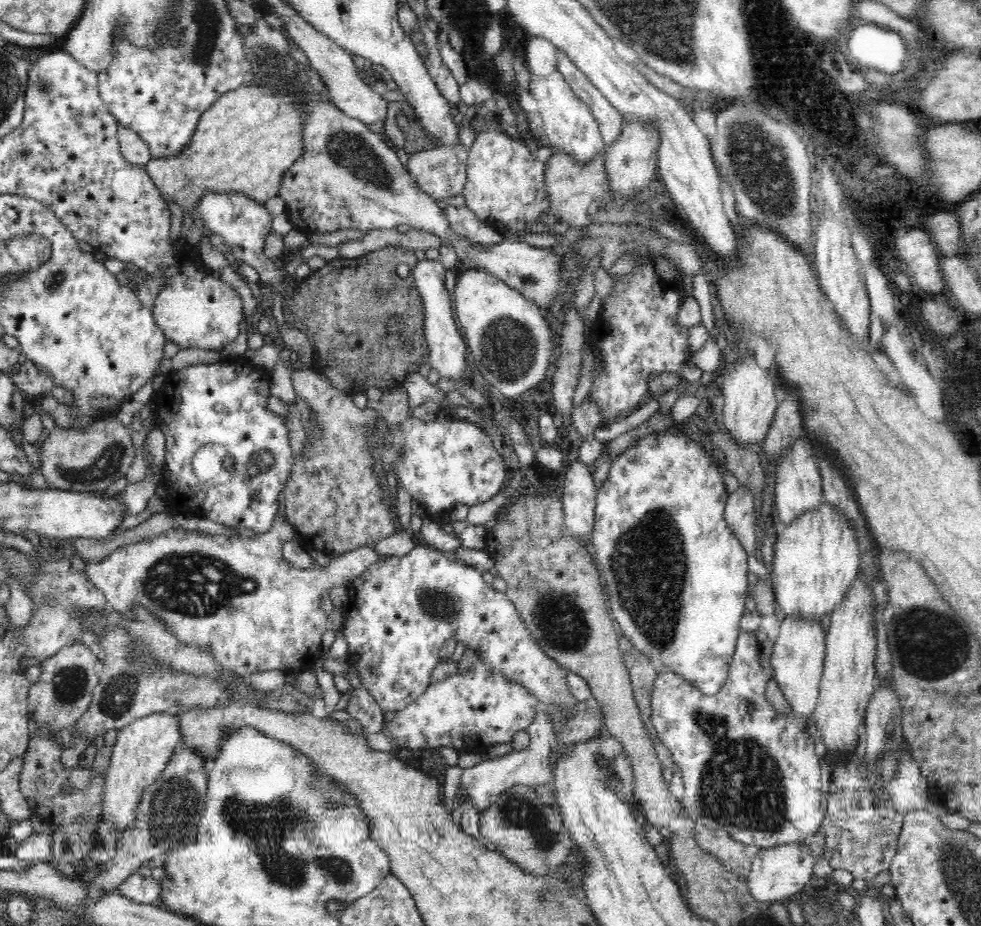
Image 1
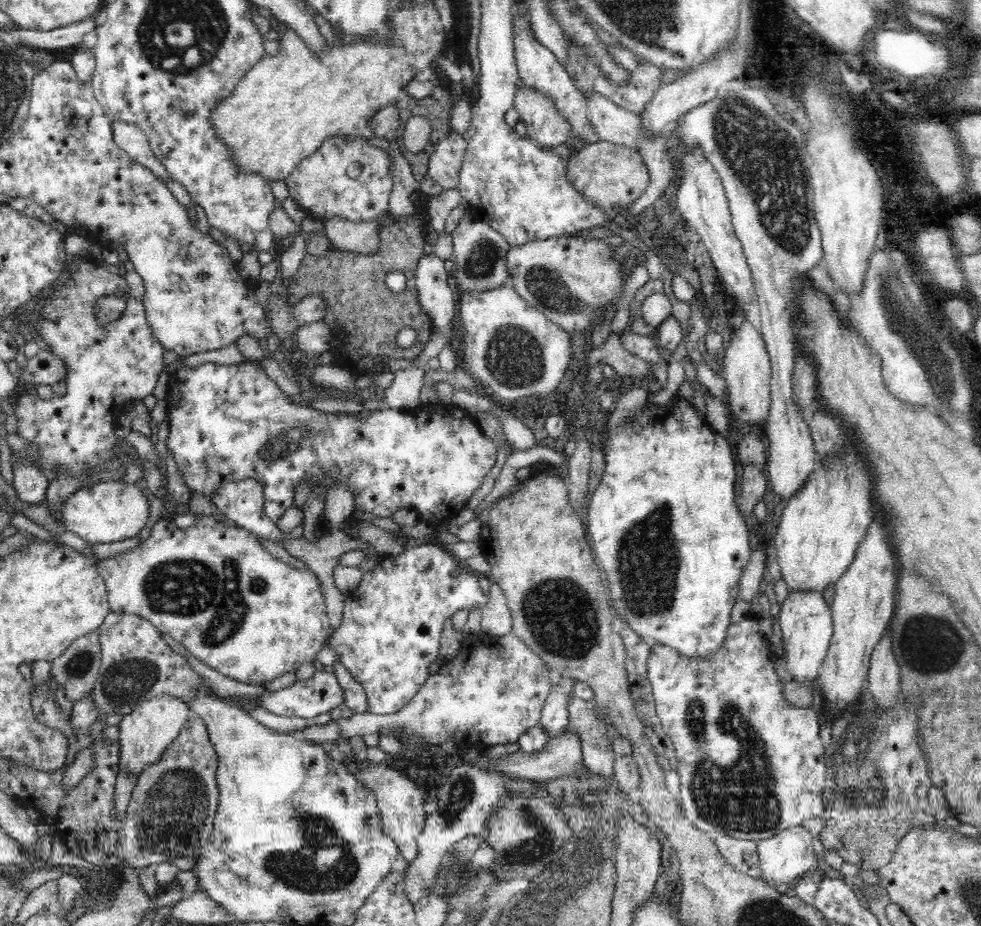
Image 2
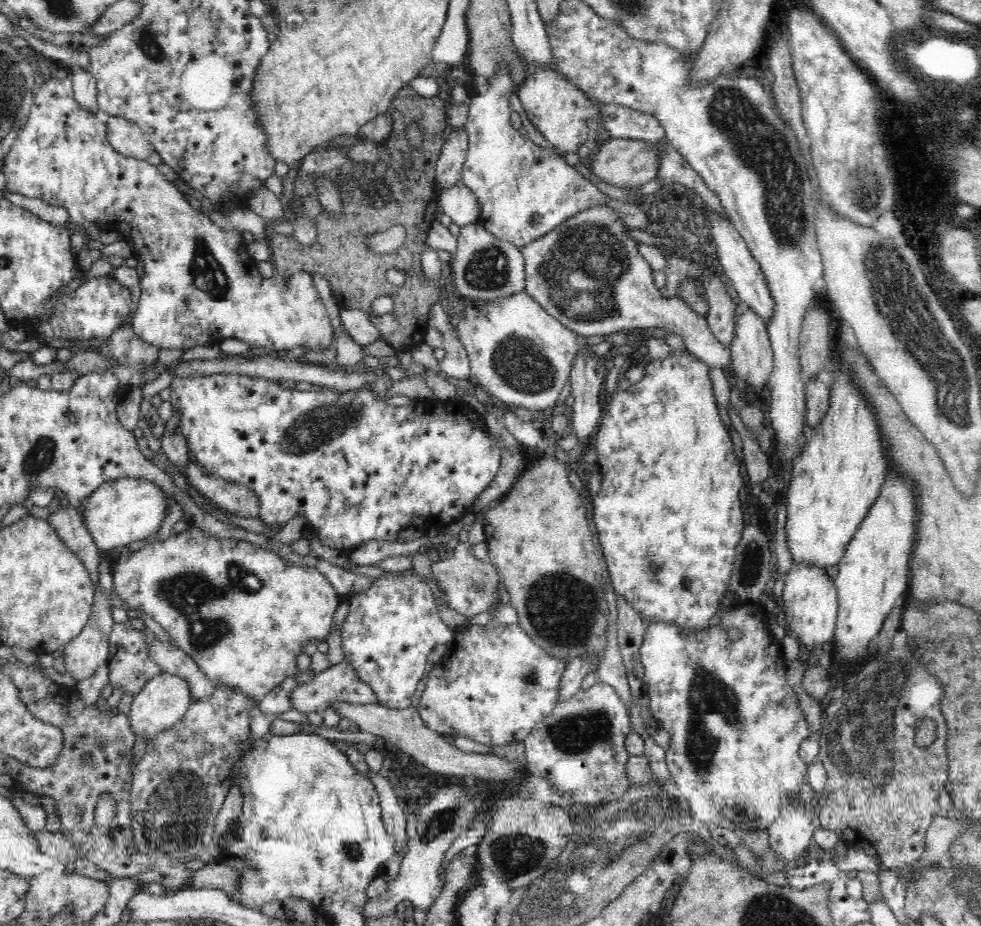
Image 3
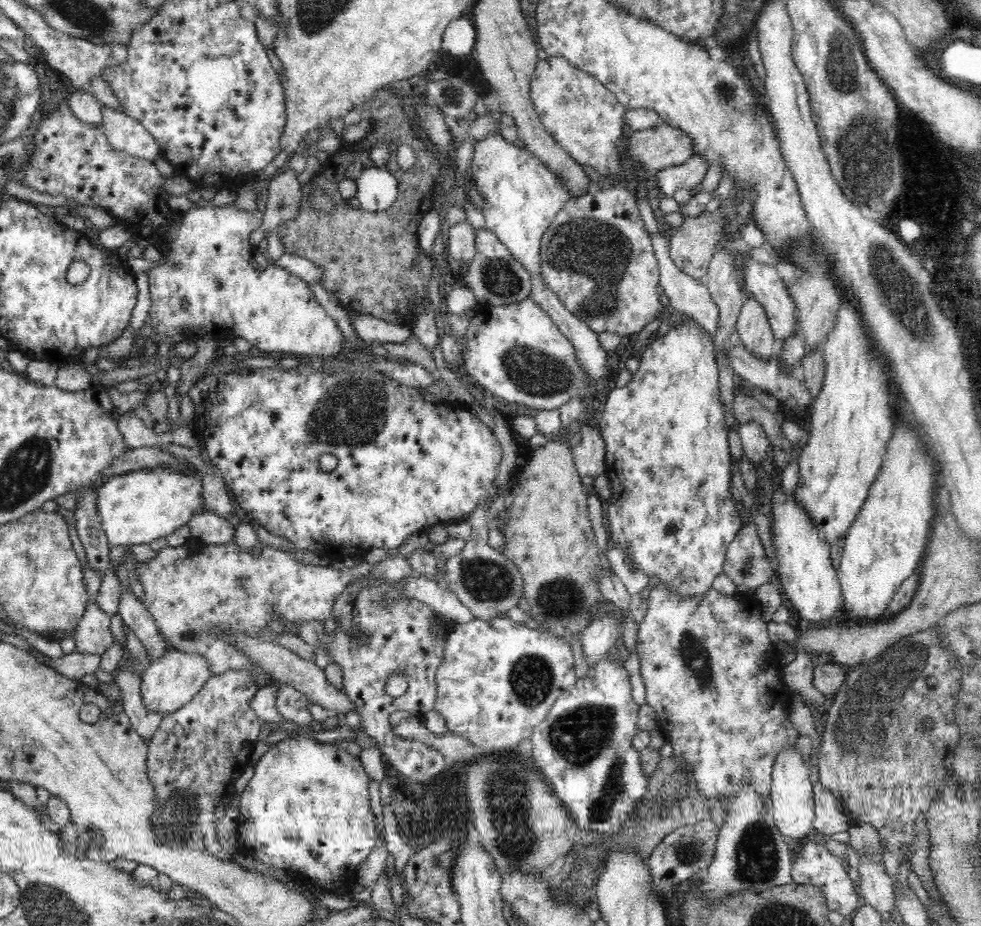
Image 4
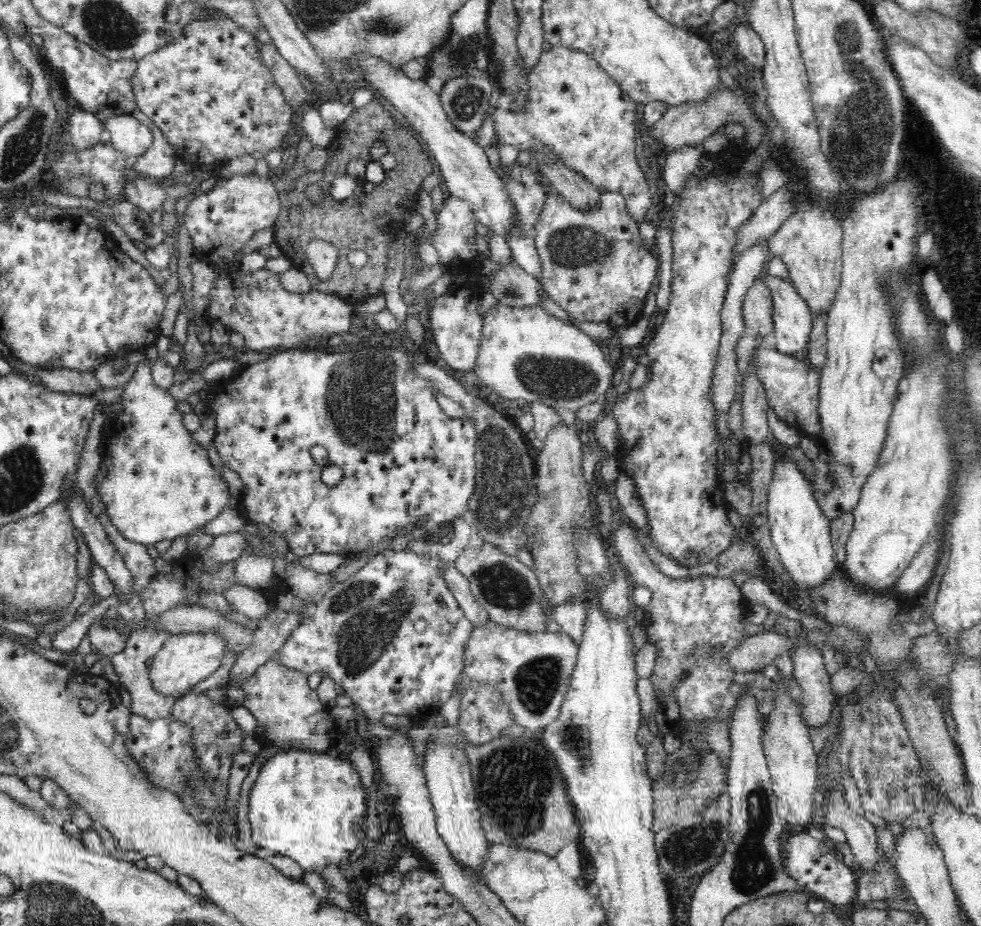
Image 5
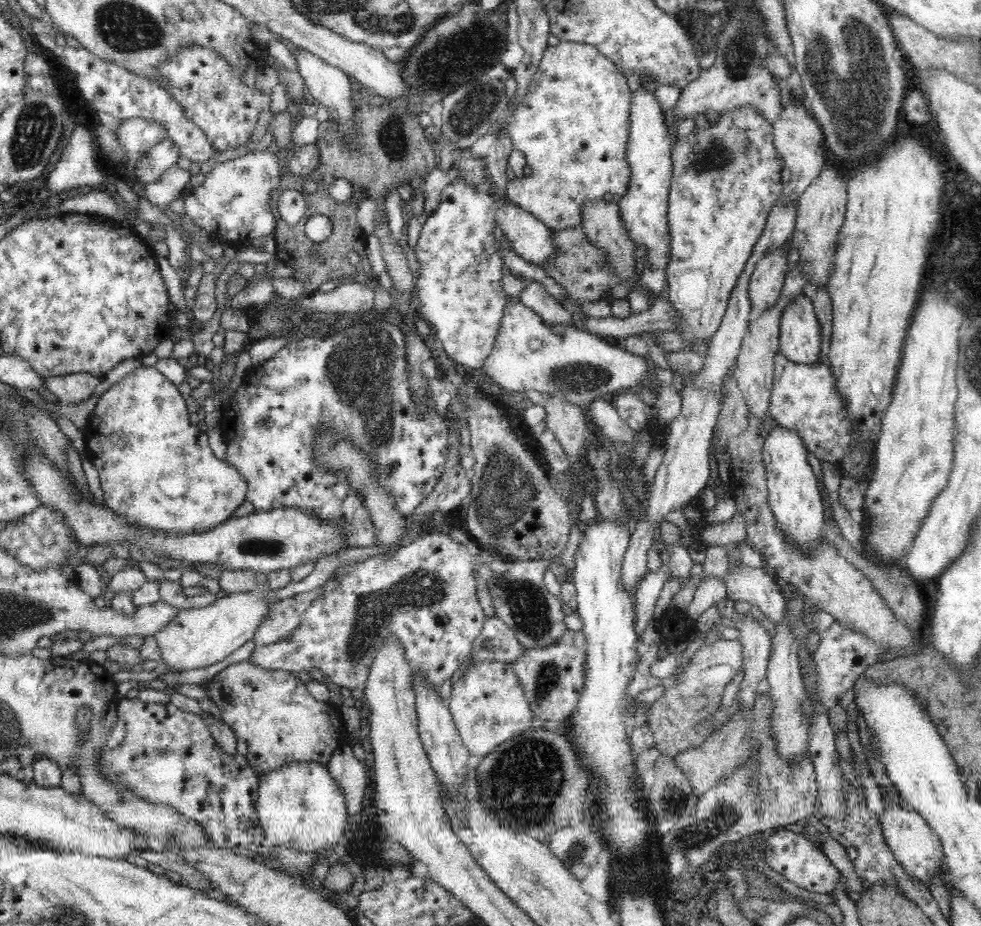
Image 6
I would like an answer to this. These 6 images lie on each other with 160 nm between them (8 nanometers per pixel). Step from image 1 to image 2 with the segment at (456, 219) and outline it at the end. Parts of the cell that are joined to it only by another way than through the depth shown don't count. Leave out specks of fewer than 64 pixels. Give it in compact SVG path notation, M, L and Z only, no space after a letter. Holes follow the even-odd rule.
M464 216L452 232L455 264L453 276L461 291L484 293L512 284L512 272L508 267L511 244L491 226L471 216Z

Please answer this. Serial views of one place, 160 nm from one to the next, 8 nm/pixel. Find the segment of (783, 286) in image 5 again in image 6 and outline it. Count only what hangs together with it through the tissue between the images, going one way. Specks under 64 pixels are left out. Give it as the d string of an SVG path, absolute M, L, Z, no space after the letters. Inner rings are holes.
M804 296L786 306L779 352L796 364L822 363L822 328L813 302Z

